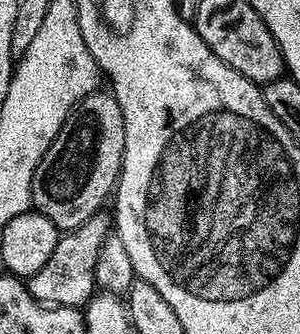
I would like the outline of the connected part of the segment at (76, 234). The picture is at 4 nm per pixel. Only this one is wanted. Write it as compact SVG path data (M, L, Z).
M106 213L94 214L85 224L66 231L60 237L57 248L53 248L53 256L45 260L45 268L31 278L26 279L27 290L39 302L48 306L86 307L91 295L96 293L95 269L97 256L101 252L101 244L105 244L108 234L112 233L113 222Z

